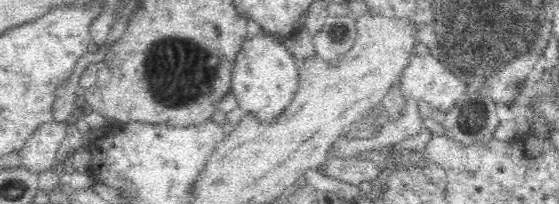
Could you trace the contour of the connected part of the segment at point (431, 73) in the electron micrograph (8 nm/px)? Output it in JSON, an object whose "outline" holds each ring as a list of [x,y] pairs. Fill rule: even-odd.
{"outline":[[[414,56],[404,70],[400,92],[404,98],[424,100],[440,112],[448,112],[470,90],[462,79],[450,74],[432,56]]]}

